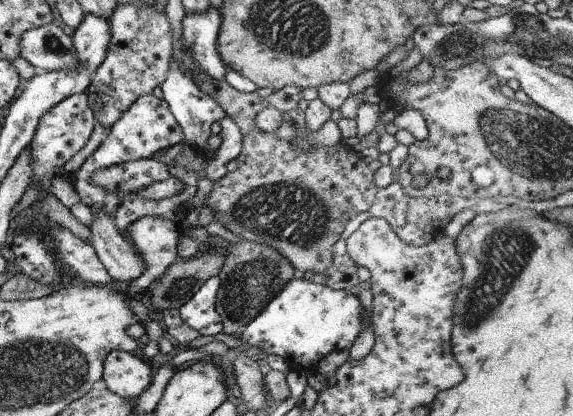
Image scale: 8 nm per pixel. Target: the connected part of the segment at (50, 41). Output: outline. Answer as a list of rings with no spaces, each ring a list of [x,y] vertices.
[[[57,21],[24,30],[18,38],[18,57],[40,72],[78,68],[70,37]]]

